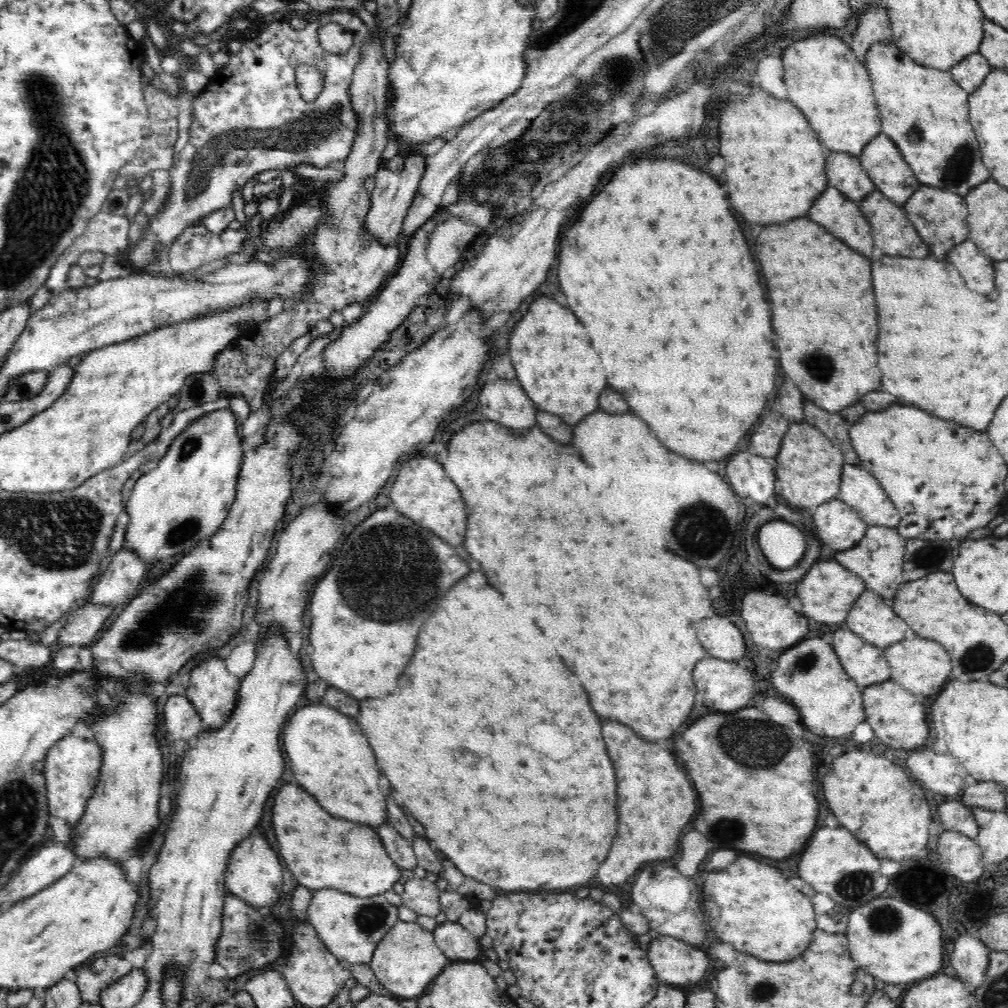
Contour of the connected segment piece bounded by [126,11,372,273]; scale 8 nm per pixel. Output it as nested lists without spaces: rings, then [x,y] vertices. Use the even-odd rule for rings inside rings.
[[[350,11],[321,14],[314,22],[308,21],[302,30],[292,28],[288,22],[268,20],[268,26],[260,31],[256,38],[244,41],[238,52],[228,51],[228,62],[215,72],[214,92],[212,84],[207,84],[204,92],[194,100],[190,140],[179,152],[177,163],[169,172],[171,194],[167,198],[167,204],[154,220],[148,222],[146,240],[140,244],[140,248],[127,253],[126,260],[131,263],[135,272],[143,273],[153,262],[165,263],[165,258],[154,257],[154,254],[150,253],[149,247],[152,247],[153,243],[162,243],[168,254],[169,246],[186,227],[196,225],[197,220],[204,218],[210,211],[228,207],[231,204],[232,192],[236,188],[242,188],[250,178],[256,178],[258,172],[292,169],[300,163],[322,168],[334,160],[345,160],[357,130],[357,117],[352,111],[347,90],[357,67],[359,50],[372,34],[369,30],[360,17]],[[329,22],[342,24],[351,32],[353,48],[343,54],[332,54],[320,47],[318,29]],[[298,63],[310,63],[322,73],[322,92],[312,101],[305,100],[297,89],[295,66]]]

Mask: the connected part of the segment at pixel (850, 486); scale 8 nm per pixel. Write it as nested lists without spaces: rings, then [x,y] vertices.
[[[845,463],[841,467],[840,490],[837,498],[854,509],[866,525],[896,529],[900,523],[900,513],[880,483],[860,465]]]

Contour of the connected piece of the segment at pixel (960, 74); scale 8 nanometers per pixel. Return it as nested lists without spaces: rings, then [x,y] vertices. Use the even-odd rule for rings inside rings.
[[[975,52],[965,55],[960,62],[953,64],[951,68],[954,80],[968,93],[981,85],[985,75],[992,69],[987,58],[983,54]]]

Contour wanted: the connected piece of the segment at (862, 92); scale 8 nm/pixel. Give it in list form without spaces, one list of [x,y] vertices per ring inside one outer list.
[[[814,34],[792,42],[782,54],[782,66],[784,86],[790,94],[789,100],[804,113],[826,151],[848,153],[856,157],[861,153],[865,143],[881,132],[879,111],[865,63],[861,63],[853,50],[838,36]]]

